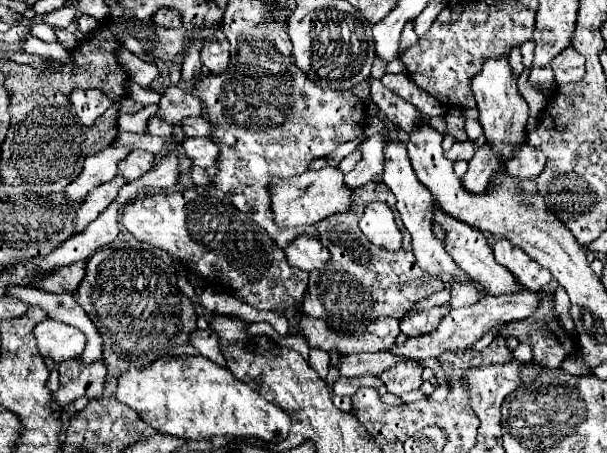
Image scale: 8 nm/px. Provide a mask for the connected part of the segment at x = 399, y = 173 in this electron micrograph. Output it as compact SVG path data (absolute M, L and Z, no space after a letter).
M390 140L386 146L386 164L384 164L384 184L394 192L396 196L396 210L402 216L402 222L406 226L406 230L412 234L412 250L416 256L418 266L428 272L430 276L438 276L444 286L450 288L450 308L460 308L460 306L472 306L476 304L482 296L480 292L474 288L472 278L468 274L464 274L464 270L460 270L454 260L450 258L450 254L446 254L446 246L444 240L436 238L436 234L432 232L434 226L434 198L430 198L430 190L426 190L426 186L422 186L422 182L418 182L412 166L410 166L410 158L406 154L406 146L398 140Z

